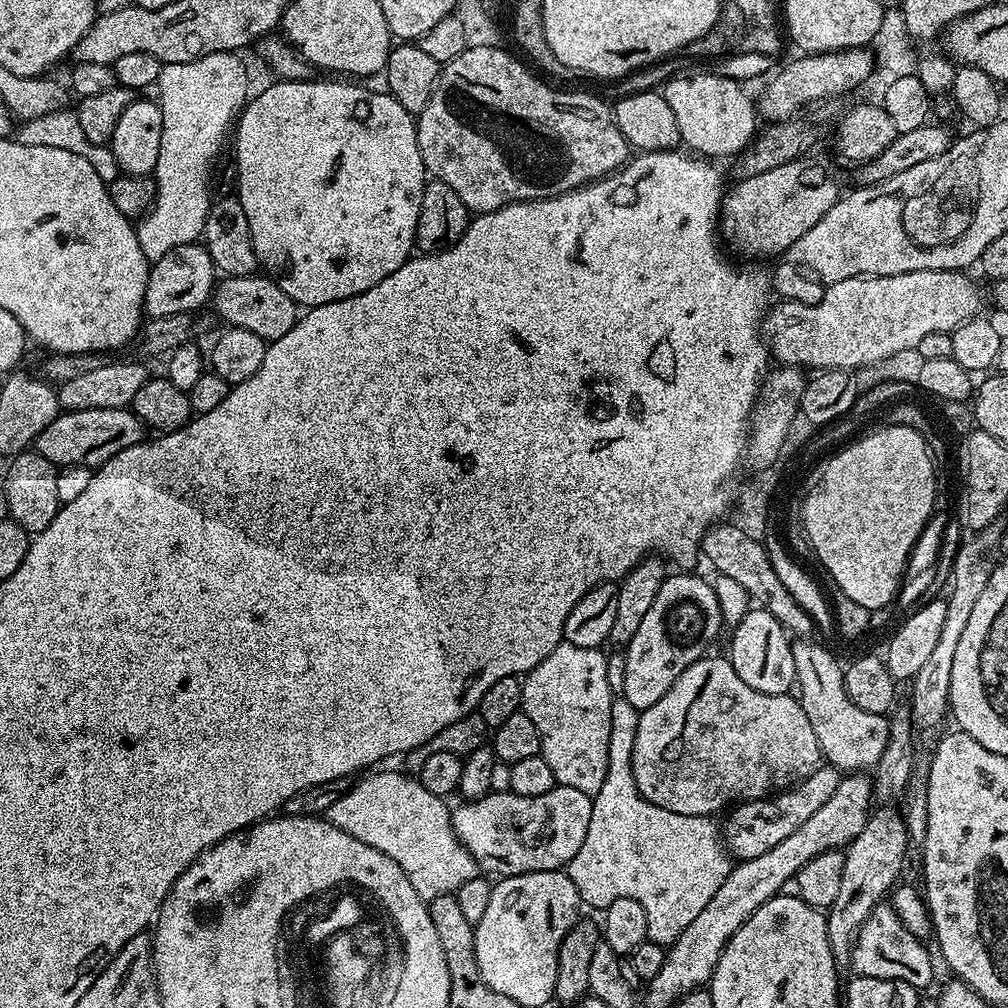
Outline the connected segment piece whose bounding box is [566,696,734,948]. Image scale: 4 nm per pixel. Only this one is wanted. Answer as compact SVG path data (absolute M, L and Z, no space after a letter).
M623 696L615 697L610 711L610 740L608 744L608 766L602 788L593 795L590 824L586 838L577 854L567 864L568 877L578 890L581 903L603 910L620 898L633 899L641 903L646 915L648 940L669 947L698 914L710 898L718 891L718 886L726 882L728 871L733 868L730 853L724 846L721 829L715 819L706 816L676 814L656 806L642 798L634 782L632 754L637 734L640 710L630 705Z

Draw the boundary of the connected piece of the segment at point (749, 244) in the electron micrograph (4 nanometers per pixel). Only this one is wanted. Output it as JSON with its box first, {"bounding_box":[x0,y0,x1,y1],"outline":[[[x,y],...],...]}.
{"bounding_box":[718,159,842,257],"outline":[[[808,159],[788,161],[764,174],[731,185],[721,203],[718,215],[718,232],[727,247],[729,244],[734,251],[741,252],[744,256],[777,255],[776,257],[779,257],[787,252],[790,246],[794,246],[794,242],[798,242],[798,238],[802,238],[806,230],[813,228],[834,207],[842,195],[842,189],[836,185],[831,170],[822,161]]]}

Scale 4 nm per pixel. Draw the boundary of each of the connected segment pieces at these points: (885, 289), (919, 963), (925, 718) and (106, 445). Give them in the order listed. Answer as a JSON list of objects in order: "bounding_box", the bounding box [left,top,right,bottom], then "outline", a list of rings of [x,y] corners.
[{"bounding_box":[762,270,984,370],"outline":[[[914,270],[906,274],[890,274],[889,276],[855,276],[846,278],[842,282],[834,282],[822,294],[822,298],[817,304],[800,304],[796,300],[784,300],[780,305],[773,307],[764,317],[762,325],[763,335],[766,337],[766,343],[770,349],[771,355],[780,359],[779,363],[784,366],[795,366],[801,370],[816,368],[812,370],[855,370],[876,363],[880,359],[888,358],[892,354],[898,354],[899,351],[916,348],[922,338],[929,334],[938,334],[939,332],[951,332],[958,326],[962,326],[968,320],[975,320],[981,315],[984,308],[984,296],[980,293],[980,288],[963,271],[954,272],[931,272],[930,270]]]},{"bounding_box":[850,902,932,990],"outline":[[[881,902],[860,928],[852,951],[850,968],[853,968],[851,971],[857,976],[901,980],[918,990],[924,990],[932,980],[932,956],[928,953],[928,946],[925,941],[910,934],[906,926],[902,926],[891,906]]]},{"bounding_box":[910,527,996,737],"outline":[[[995,527],[984,529],[983,532],[968,538],[972,540],[966,541],[956,552],[956,561],[952,564],[952,593],[947,593],[946,596],[948,605],[946,606],[946,622],[942,622],[942,634],[938,638],[938,643],[934,645],[934,651],[930,653],[930,658],[926,658],[926,662],[919,668],[916,677],[910,681],[912,727],[919,735],[921,732],[924,736],[934,735],[933,737],[935,737],[941,731],[939,728],[944,716],[946,720],[949,715],[948,695],[950,694],[950,674],[954,670],[954,654],[958,651],[962,630],[966,630],[966,622],[970,622],[974,602],[978,602],[982,590],[986,590],[986,582],[992,573],[993,565],[991,563],[980,563],[983,562],[984,555],[995,546],[996,531]]]},{"bounding_box":[34,408,146,470],"outline":[[[95,408],[77,412],[61,411],[60,415],[38,434],[34,451],[42,458],[57,466],[66,464],[85,464],[93,470],[105,464],[114,454],[126,450],[135,444],[141,444],[146,438],[146,425],[126,408]]]}]

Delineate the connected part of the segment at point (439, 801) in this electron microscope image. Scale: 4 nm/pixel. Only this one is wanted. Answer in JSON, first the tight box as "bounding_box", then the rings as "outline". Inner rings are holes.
{"bounding_box":[326,772,481,902],"outline":[[[376,772],[357,779],[341,794],[326,813],[326,819],[338,830],[346,830],[350,838],[382,850],[410,878],[410,886],[418,890],[425,902],[455,894],[462,882],[481,875],[476,859],[462,846],[452,829],[452,814],[445,797],[430,794],[415,775],[403,776],[400,772]]]}

